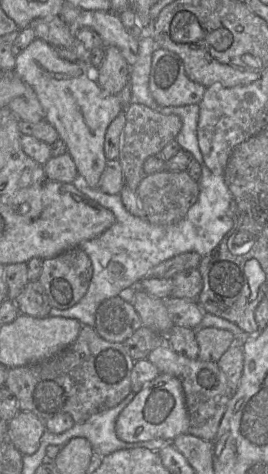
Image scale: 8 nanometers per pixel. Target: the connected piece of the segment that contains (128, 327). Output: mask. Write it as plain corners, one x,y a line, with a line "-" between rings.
119,296
106,299
97,308
94,328
107,341
123,343
141,326
133,302

